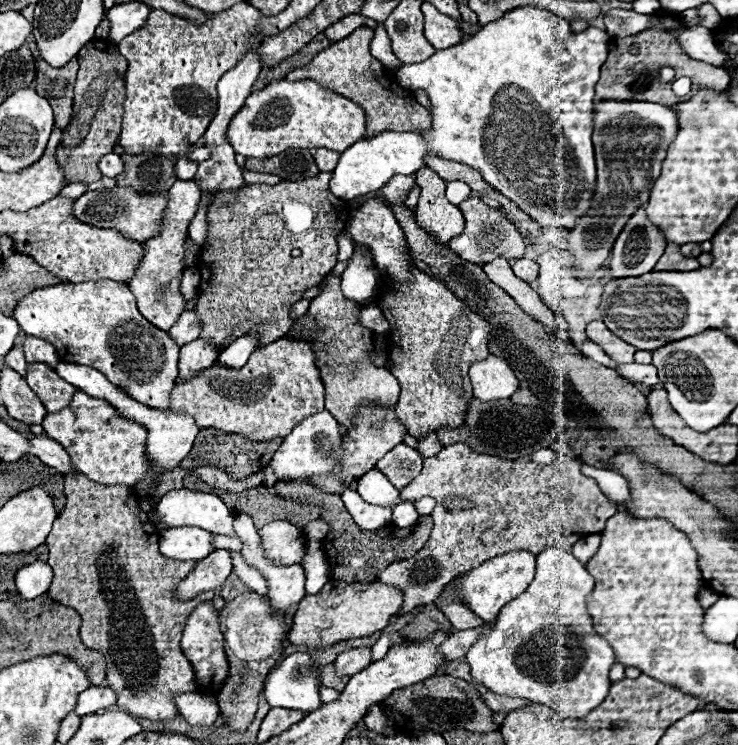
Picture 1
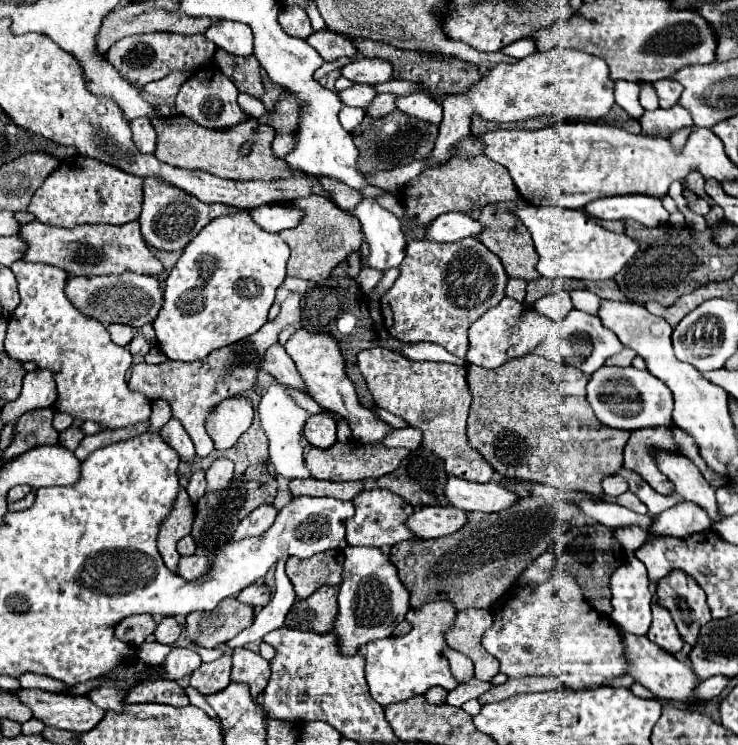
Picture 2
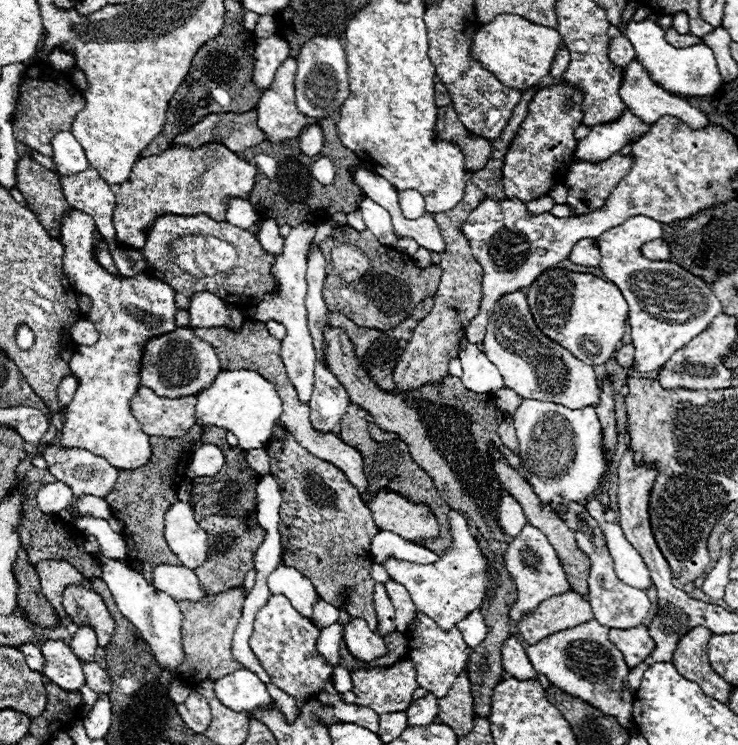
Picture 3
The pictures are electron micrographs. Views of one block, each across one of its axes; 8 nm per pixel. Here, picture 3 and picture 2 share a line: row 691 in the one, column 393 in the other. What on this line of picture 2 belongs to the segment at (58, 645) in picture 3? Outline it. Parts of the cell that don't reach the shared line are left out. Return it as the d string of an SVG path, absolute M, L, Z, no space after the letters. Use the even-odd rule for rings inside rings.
M358 58L342 68L342 76L358 84L382 84L394 78L394 66L384 58Z

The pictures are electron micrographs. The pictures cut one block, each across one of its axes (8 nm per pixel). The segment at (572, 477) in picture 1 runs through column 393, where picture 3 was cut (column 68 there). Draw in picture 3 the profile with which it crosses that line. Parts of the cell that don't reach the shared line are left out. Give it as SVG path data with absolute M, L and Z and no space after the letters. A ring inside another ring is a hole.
M42 560L36 564L36 572L40 576L42 594L54 606L56 614L66 618L66 610L62 606L64 588L70 584L80 584L84 578L78 574L78 570L74 570L74 566L62 560Z

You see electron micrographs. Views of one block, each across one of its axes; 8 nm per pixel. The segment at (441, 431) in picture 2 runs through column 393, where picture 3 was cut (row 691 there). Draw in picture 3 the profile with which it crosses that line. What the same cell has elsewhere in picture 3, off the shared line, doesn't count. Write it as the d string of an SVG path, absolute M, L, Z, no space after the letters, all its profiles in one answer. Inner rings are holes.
M410 658L396 662L390 668L372 668L372 670L356 670L352 674L352 692L356 694L354 704L356 706L366 706L372 708L376 714L386 714L386 712L400 712L406 710L412 704L412 692L418 688L416 678L414 678L414 664Z

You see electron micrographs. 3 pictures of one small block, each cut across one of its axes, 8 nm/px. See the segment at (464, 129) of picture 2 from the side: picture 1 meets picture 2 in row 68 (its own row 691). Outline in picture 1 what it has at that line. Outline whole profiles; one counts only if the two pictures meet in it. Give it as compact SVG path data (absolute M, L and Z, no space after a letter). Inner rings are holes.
M548 548L538 554L536 578L518 598L510 600L498 616L498 622L486 630L478 642L468 650L466 660L472 678L500 696L526 698L544 704L568 718L582 718L592 712L608 696L608 672L614 666L614 652L610 644L594 632L592 618L586 610L586 596L594 586L594 578L586 568L566 550Z

